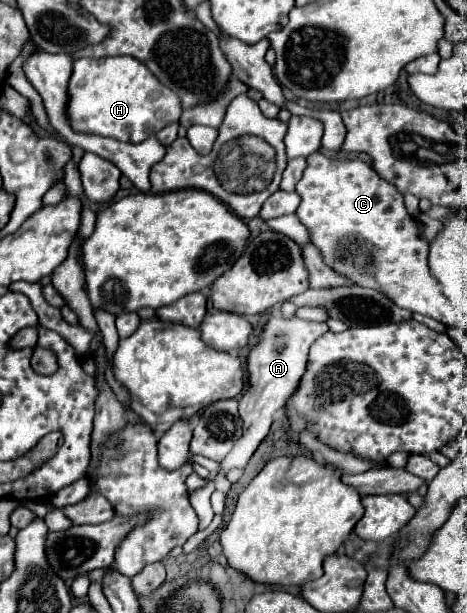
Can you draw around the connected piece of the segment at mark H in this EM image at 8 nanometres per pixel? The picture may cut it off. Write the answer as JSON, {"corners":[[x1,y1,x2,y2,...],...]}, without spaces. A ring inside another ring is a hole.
{"corners":[[83,57,73,63,69,81,69,117,77,131,139,143,157,135,163,127,179,123,181,113,183,107,177,93,161,85,161,81,133,57]]}

